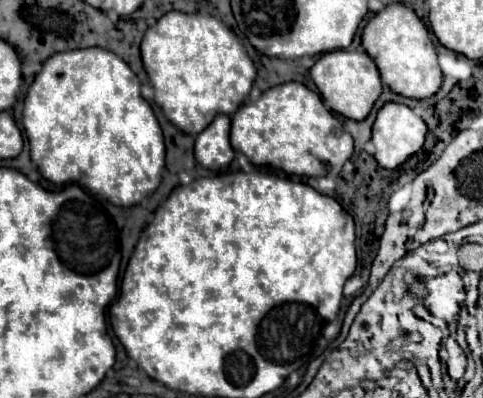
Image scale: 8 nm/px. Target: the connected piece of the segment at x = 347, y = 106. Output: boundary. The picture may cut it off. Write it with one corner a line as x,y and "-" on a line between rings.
337,50
323,54
311,68
311,80
319,88
325,106
351,120
365,120
383,88
373,58
367,52
351,52
351,50

